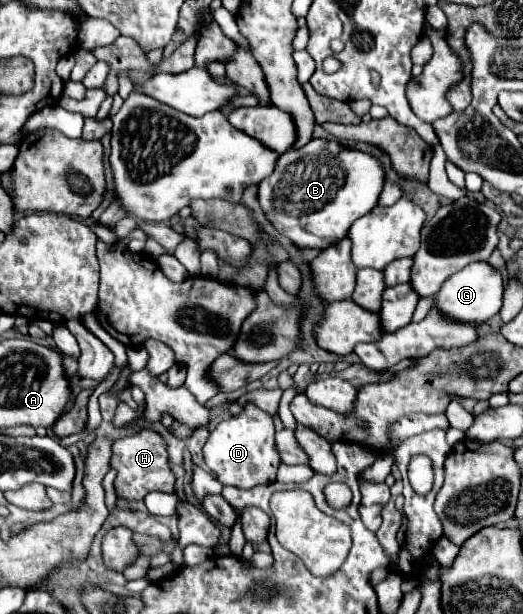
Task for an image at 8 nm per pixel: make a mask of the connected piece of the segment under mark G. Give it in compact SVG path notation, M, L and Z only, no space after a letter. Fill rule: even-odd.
M472 262L444 282L440 292L436 294L434 308L442 316L448 316L450 320L462 320L462 324L482 326L500 312L502 292L504 292L504 284L500 272L486 262Z

